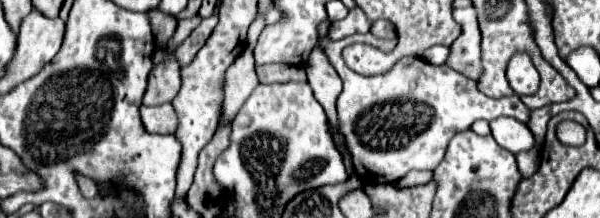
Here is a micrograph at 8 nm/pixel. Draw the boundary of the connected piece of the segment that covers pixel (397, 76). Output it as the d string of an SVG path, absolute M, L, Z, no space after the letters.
M321 26L321 42L319 46L325 50L325 54L329 56L329 62L333 64L333 68L337 70L337 74L343 80L343 92L337 98L337 114L339 114L339 122L341 122L341 132L345 134L347 140L347 148L353 156L353 164L355 164L355 172L361 178L363 184L387 184L387 182L397 182L401 180L407 172L411 170L435 170L439 166L439 162L445 156L447 144L449 140L463 130L469 130L471 124L475 120L495 120L499 116L511 116L523 124L529 122L531 110L519 100L519 96L509 96L509 98L489 98L483 92L477 90L475 80L465 78L463 74L455 72L449 66L433 66L429 62L425 62L423 58L417 56L407 56L401 58L389 72L379 74L379 76L361 76L357 72L353 72L345 62L343 62L343 48L353 44L353 42L363 42L363 44L371 44L381 48L383 52L391 52L397 44L397 38L391 40L383 40L373 36L371 32L367 34L353 34L349 38L343 40L329 40L327 32L323 32Z

